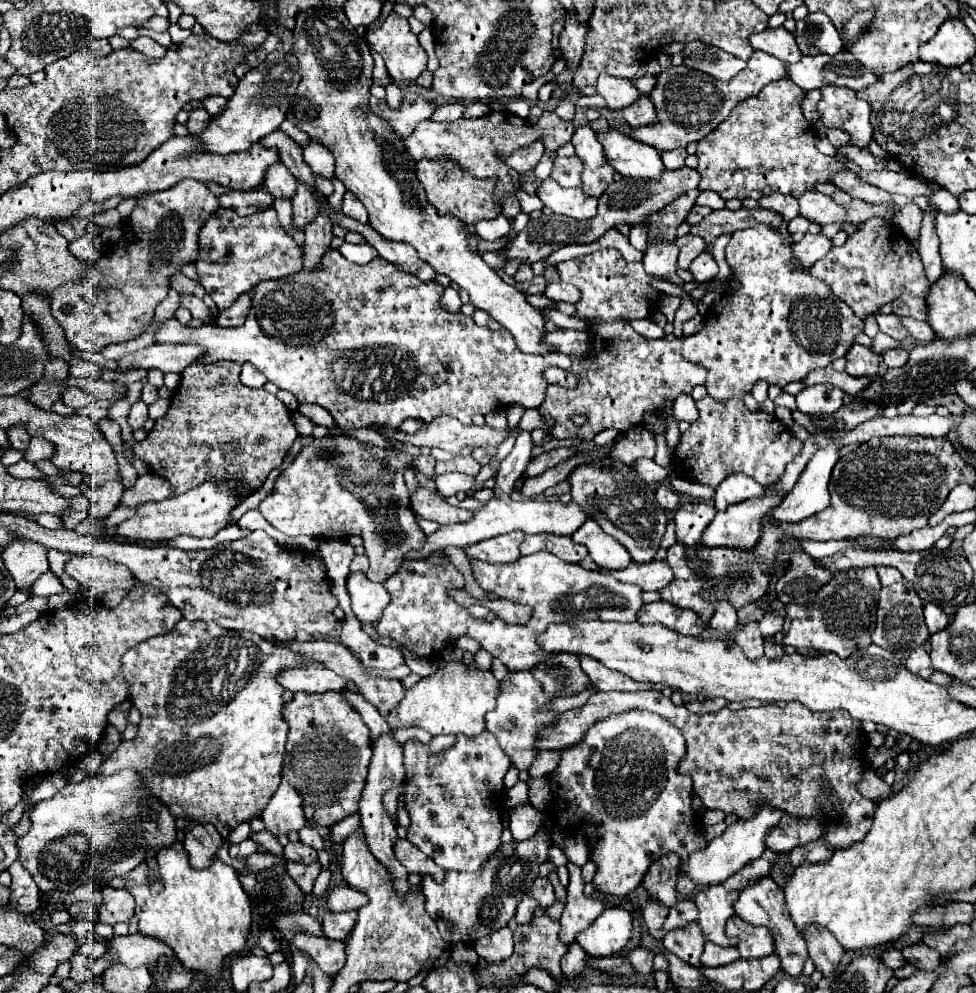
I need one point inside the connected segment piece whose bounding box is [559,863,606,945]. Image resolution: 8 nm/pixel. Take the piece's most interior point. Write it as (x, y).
(580, 912)

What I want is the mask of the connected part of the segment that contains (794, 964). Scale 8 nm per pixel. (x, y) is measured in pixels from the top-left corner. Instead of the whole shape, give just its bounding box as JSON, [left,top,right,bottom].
[734,877,808,977]

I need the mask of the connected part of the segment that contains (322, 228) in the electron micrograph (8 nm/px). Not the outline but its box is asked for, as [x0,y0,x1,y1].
[304,213,332,271]

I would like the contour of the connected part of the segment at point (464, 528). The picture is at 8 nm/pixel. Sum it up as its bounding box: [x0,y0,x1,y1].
[406,431,586,559]

